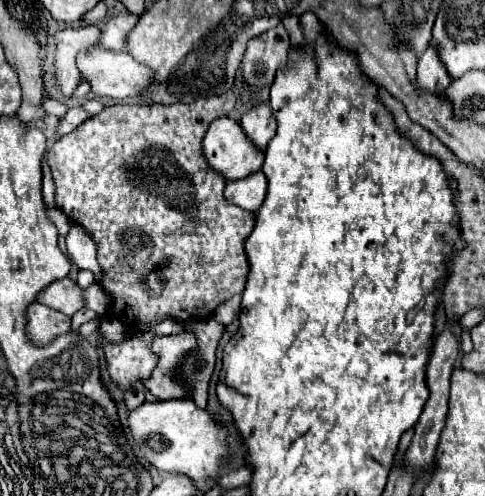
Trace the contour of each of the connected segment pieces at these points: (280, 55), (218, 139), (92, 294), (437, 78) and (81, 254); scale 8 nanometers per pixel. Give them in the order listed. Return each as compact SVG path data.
M279 23L275 29L253 37L247 45L241 69L243 77L249 85L265 85L273 83L277 69L289 63L291 41L285 27Z
M219 117L215 119L215 123L211 123L203 139L203 155L207 159L207 165L211 165L211 169L219 173L227 183L239 181L255 171L261 171L261 165L263 165L263 153L257 151L251 141L247 141L241 125L229 117Z
M93 283L89 289L85 289L83 301L85 301L85 309L95 311L97 315L105 315L107 309L109 309L111 297L109 297L97 283Z
M429 45L427 51L421 55L417 65L417 77L419 77L419 89L427 89L427 93L435 91L437 95L443 95L447 85L451 85L451 77L441 65L433 45Z
M73 225L65 237L65 243L67 243L67 253L73 265L77 265L79 269L89 269L95 275L101 275L99 273L101 269L95 257L95 245L83 227Z

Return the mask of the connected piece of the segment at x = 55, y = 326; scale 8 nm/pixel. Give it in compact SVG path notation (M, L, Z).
M31 303L27 307L27 337L33 345L49 345L59 335L71 331L71 317L53 311L41 303Z

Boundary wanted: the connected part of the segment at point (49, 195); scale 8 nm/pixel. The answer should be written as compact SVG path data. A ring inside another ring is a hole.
M43 161L43 199L45 199L47 207L55 207L55 203L53 203L53 191L55 191L55 187L53 187L51 169L49 169L49 165Z

